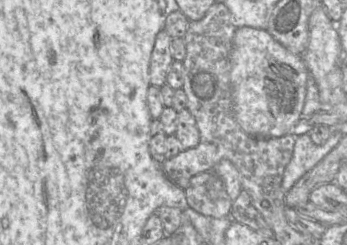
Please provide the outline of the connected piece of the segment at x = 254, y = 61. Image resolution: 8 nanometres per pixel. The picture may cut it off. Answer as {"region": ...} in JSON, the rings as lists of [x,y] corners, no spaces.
{"region":[[[244,26],[235,31],[230,62],[234,113],[242,130],[257,138],[277,138],[290,134],[290,129],[302,117],[307,78],[310,75],[301,57],[289,52],[267,30]]]}

